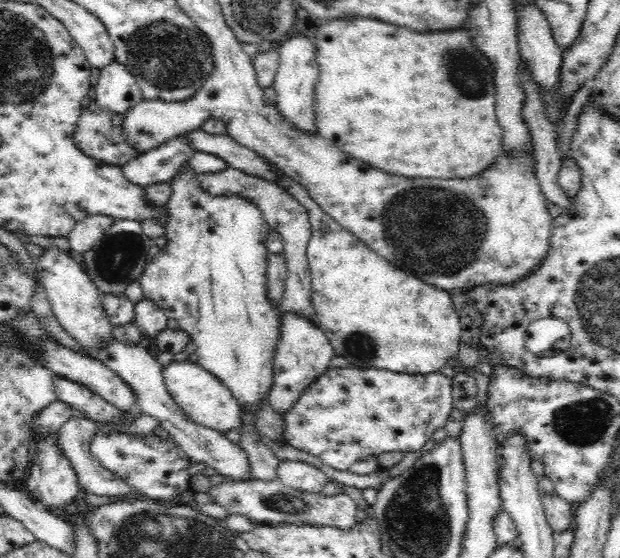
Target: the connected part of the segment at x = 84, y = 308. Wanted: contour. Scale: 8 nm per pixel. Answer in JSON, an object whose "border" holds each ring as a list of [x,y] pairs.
{"border":[[[56,248],[50,249],[35,260],[35,270],[40,282],[44,284],[54,317],[66,334],[76,340],[76,344],[82,348],[82,353],[93,357],[92,353],[114,341],[113,325],[104,311],[101,294],[84,272],[79,258],[71,257],[70,254]]]}

